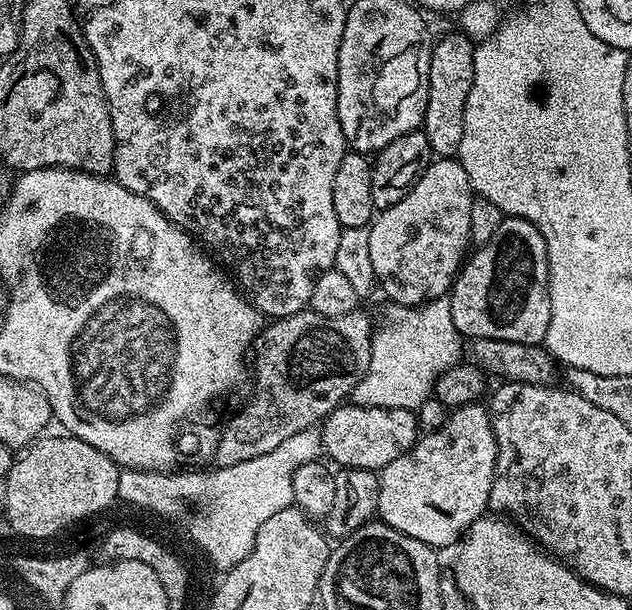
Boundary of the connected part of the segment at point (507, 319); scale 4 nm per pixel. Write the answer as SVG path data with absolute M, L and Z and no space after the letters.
M504 217L493 240L464 261L449 291L453 324L464 339L492 338L540 345L549 332L547 249L541 232L529 220Z

